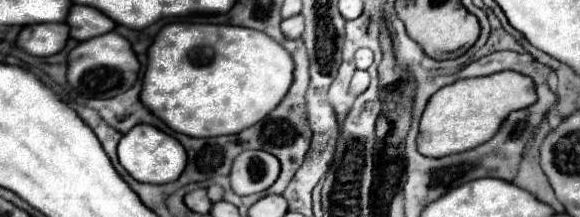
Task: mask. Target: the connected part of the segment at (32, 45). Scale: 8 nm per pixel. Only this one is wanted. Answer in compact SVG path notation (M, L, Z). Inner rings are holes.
M42 23L42 25L26 25L16 37L16 45L36 57L48 57L66 45L68 25L66 23Z

